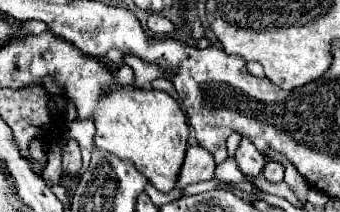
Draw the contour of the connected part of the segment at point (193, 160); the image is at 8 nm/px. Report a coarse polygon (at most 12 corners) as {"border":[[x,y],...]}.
{"border":[[198,144],[186,150],[178,186],[210,180],[216,162]]}

